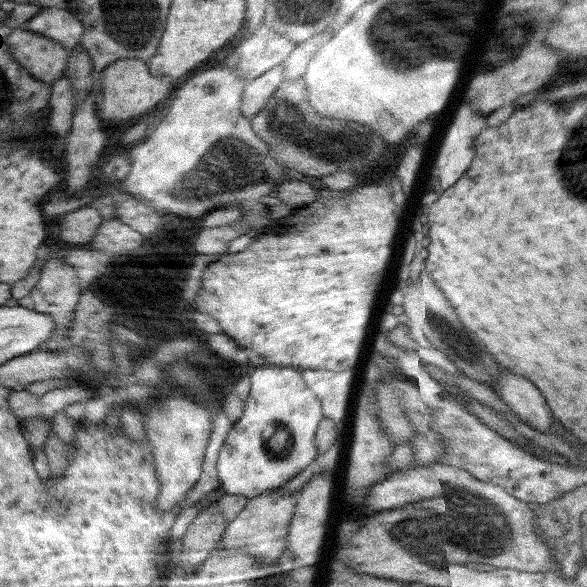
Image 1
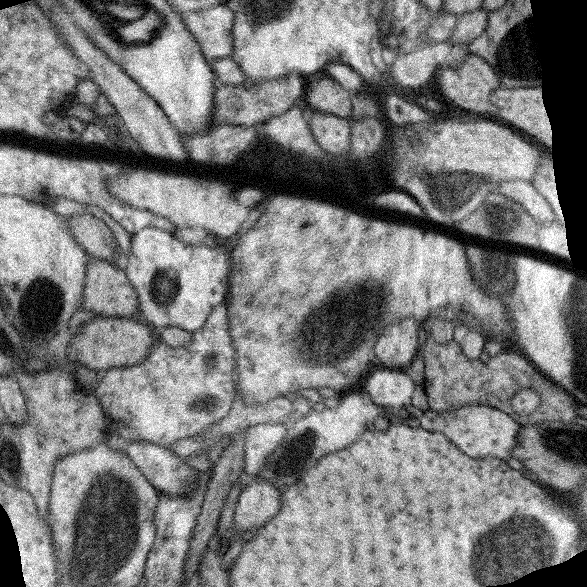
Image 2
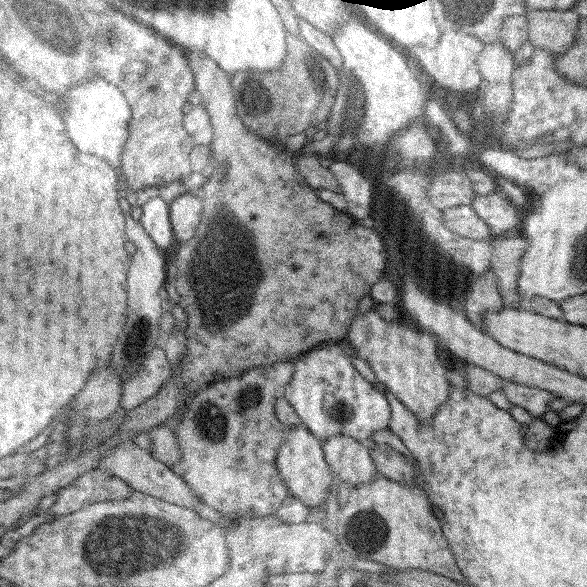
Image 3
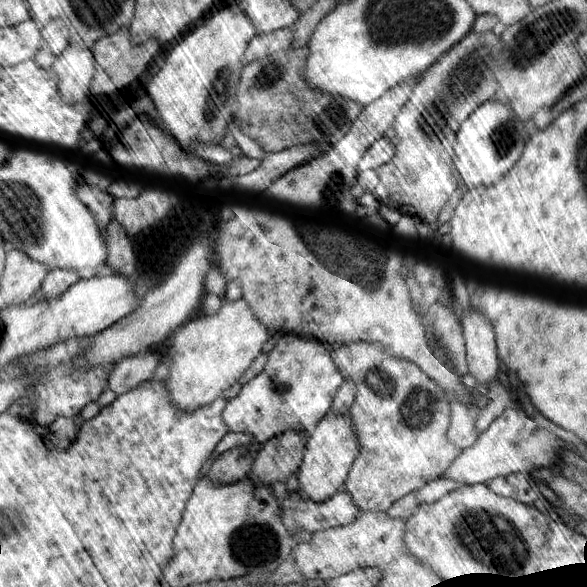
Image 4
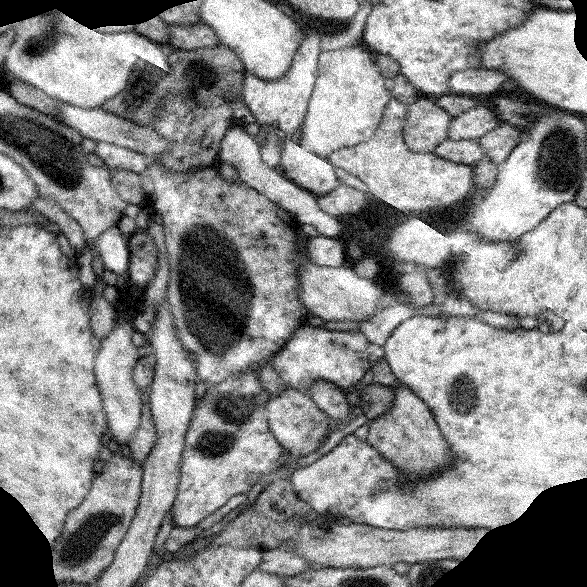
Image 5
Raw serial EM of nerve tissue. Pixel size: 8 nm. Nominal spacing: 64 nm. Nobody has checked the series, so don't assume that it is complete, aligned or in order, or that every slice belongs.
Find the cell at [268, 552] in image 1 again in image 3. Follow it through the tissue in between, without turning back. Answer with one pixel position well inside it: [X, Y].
[349, 460]

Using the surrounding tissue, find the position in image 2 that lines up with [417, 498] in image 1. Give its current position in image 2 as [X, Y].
[141, 467]

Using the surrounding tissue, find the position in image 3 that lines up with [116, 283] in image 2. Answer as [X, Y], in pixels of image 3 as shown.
[360, 459]

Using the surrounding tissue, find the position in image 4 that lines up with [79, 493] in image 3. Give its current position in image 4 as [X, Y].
[528, 493]

